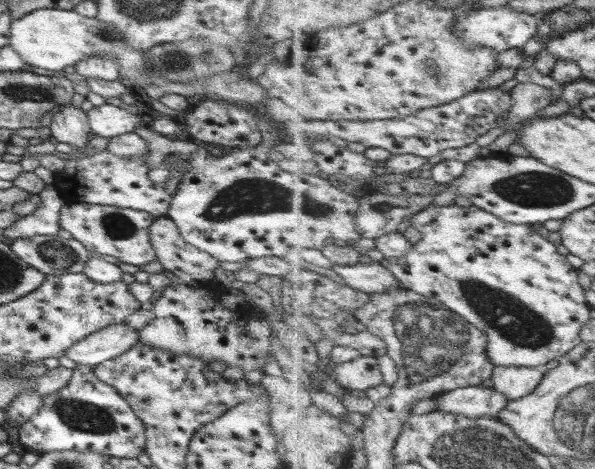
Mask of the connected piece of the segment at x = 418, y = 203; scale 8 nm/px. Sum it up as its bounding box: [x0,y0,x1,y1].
[355,191,435,240]

